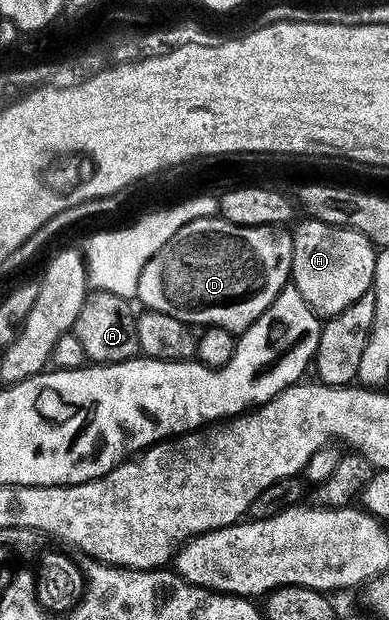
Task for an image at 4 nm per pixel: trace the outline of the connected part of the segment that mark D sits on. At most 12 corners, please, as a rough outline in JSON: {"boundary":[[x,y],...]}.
{"boundary":[[202,217],[144,269],[142,309],[241,335],[294,238]]}

